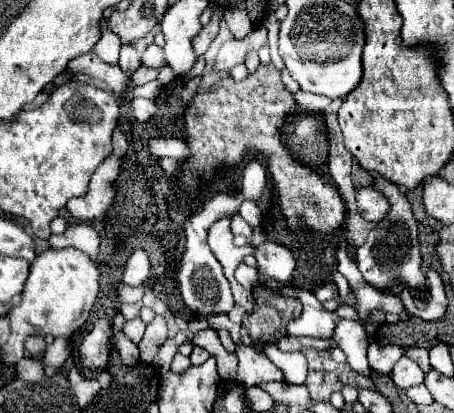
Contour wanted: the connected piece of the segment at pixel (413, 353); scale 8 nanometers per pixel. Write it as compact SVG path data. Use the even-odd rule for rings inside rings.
M410 347L410 349L406 351L406 355L408 355L412 361L416 361L416 363L422 367L422 371L424 371L424 373L428 373L428 371L430 371L430 363L428 363L428 351L426 351L426 349Z

